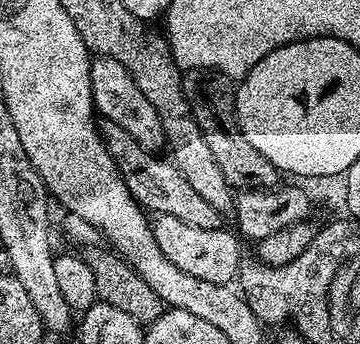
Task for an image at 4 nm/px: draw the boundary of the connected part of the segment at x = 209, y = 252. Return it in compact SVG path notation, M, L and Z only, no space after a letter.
M157 215L153 218L152 224L156 247L160 247L164 259L172 259L172 263L176 263L180 271L217 285L229 285L237 278L238 267L244 260L244 254L238 246L239 238L233 232L230 234L229 228L188 227L188 223L172 215Z

